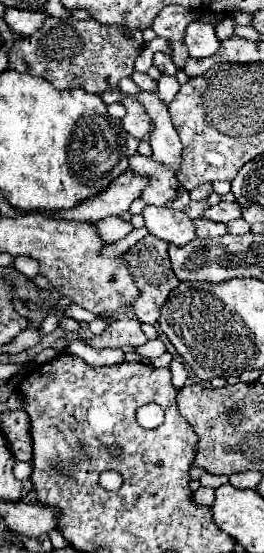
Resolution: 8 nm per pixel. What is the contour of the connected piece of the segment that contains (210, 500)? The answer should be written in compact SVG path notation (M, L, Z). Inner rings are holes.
M198 488L194 504L202 506L202 508L212 508L212 504L214 504L214 490L212 488Z

